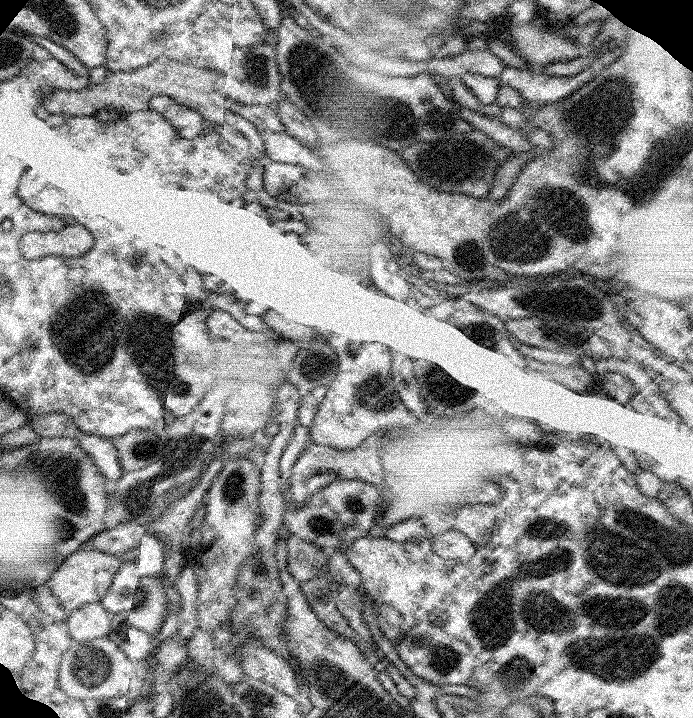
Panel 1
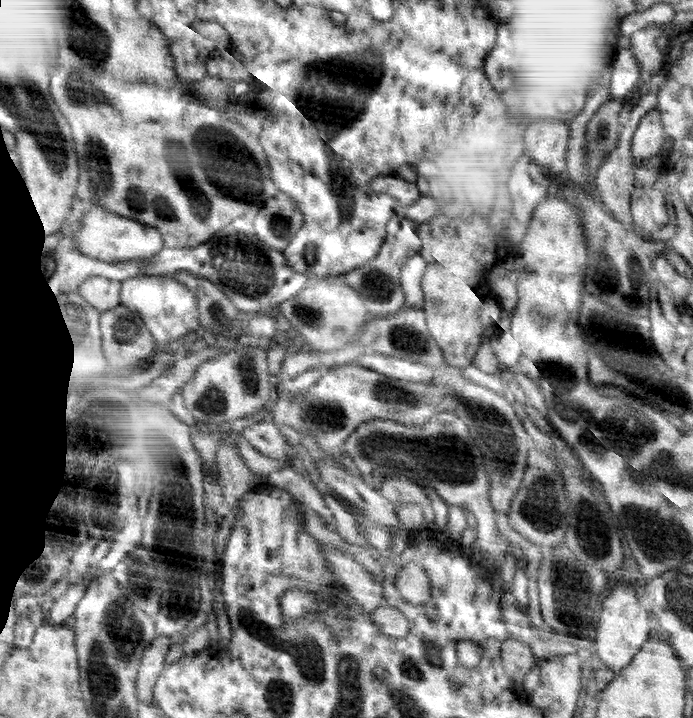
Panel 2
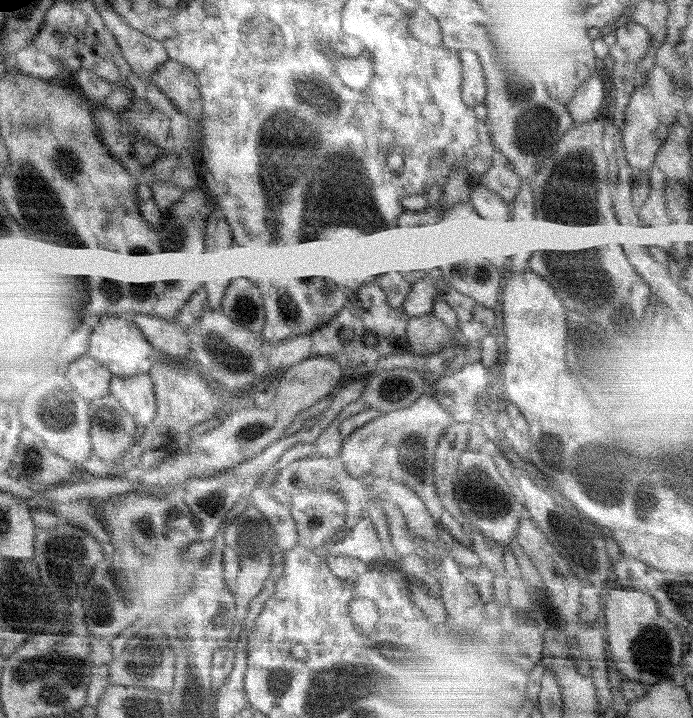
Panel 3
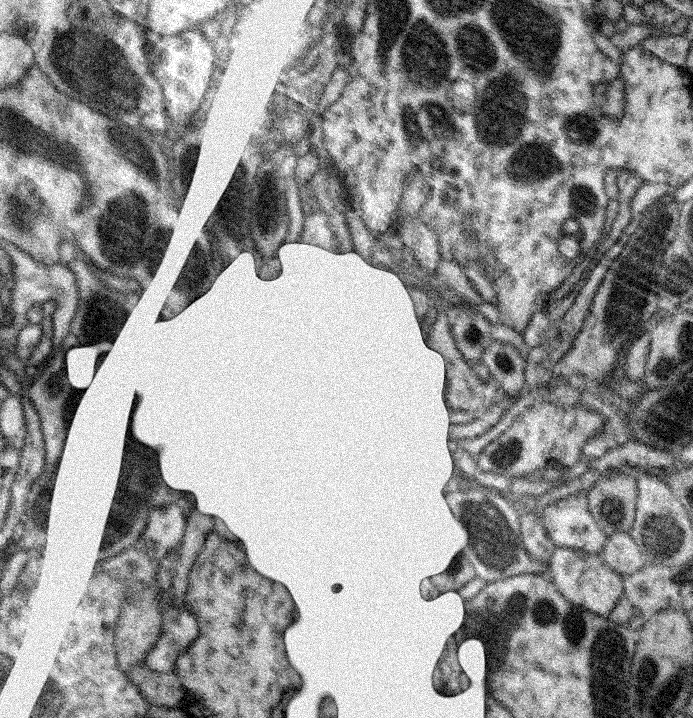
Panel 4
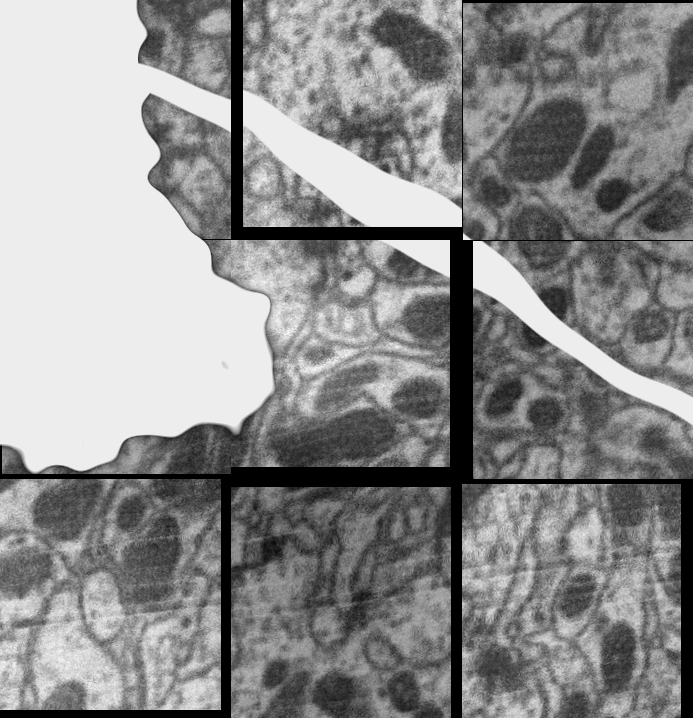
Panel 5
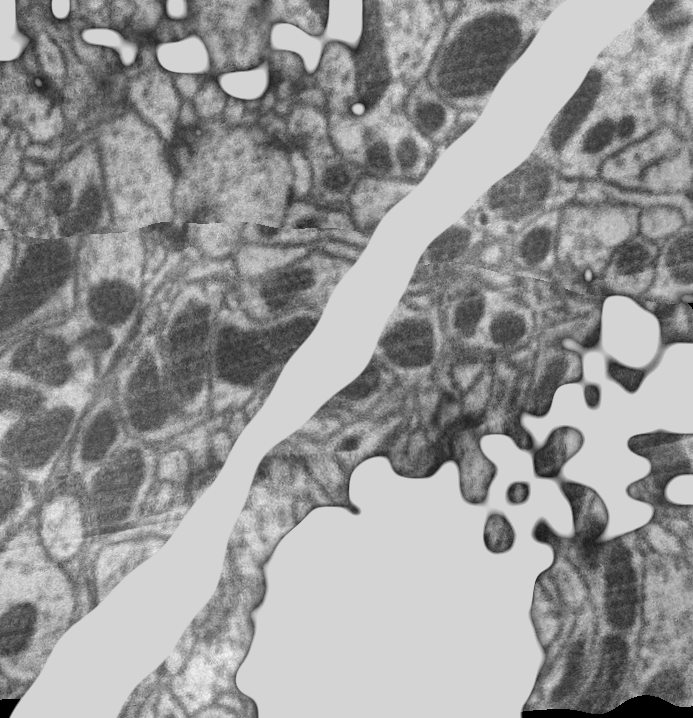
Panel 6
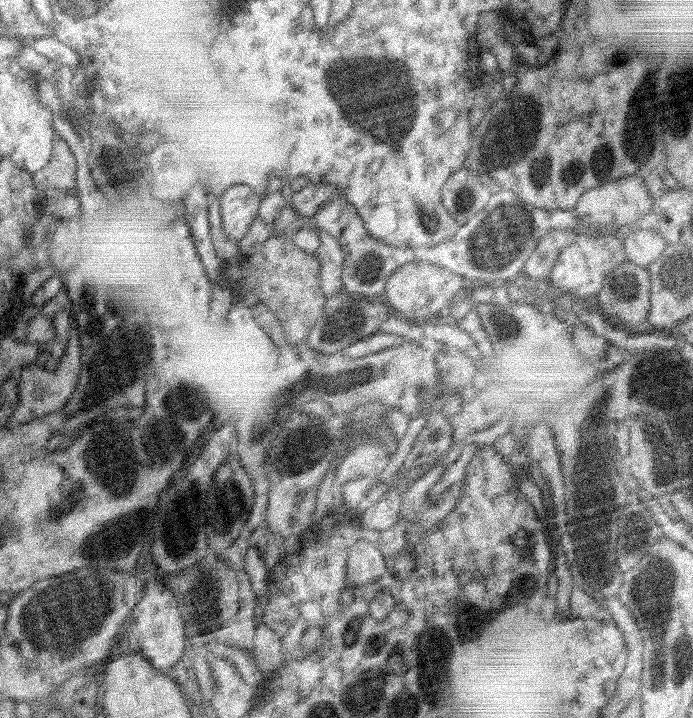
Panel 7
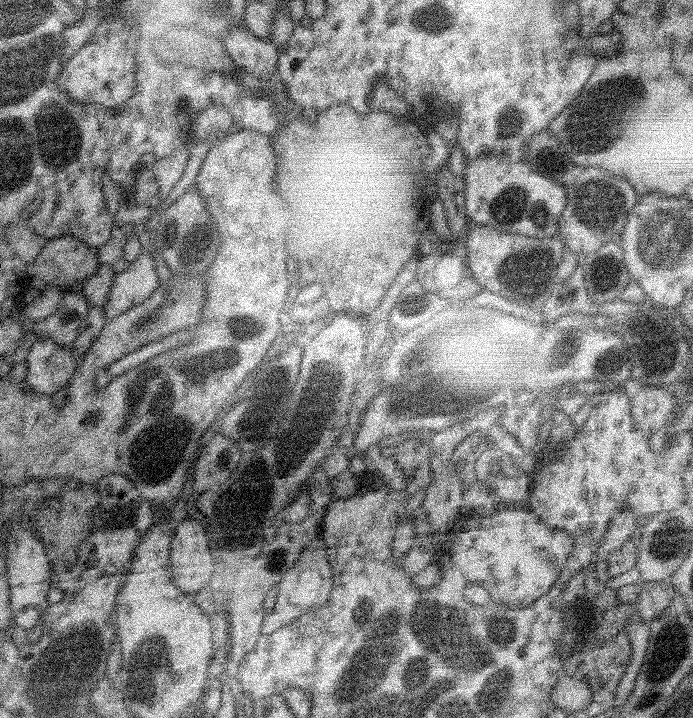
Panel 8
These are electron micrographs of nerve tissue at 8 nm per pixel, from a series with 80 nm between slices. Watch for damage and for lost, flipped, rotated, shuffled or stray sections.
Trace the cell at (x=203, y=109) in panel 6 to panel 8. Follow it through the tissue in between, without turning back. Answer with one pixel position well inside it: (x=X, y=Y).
(x=338, y=123)

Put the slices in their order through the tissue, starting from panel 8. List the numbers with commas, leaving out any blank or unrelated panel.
8, 5, 6, 2, 7, 4, 1, 3

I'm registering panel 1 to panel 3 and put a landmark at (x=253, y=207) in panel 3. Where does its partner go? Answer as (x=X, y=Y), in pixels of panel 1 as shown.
(x=100, y=405)

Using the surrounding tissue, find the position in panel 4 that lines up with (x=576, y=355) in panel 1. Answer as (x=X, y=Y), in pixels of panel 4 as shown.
(x=282, y=175)

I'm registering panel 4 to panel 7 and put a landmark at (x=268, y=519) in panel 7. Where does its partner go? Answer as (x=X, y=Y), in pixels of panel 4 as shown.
(x=311, y=212)

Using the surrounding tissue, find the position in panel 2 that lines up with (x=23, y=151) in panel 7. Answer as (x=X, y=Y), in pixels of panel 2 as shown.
(x=687, y=118)

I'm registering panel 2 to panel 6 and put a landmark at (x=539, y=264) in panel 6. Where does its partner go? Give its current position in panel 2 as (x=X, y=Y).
(x=216, y=336)

